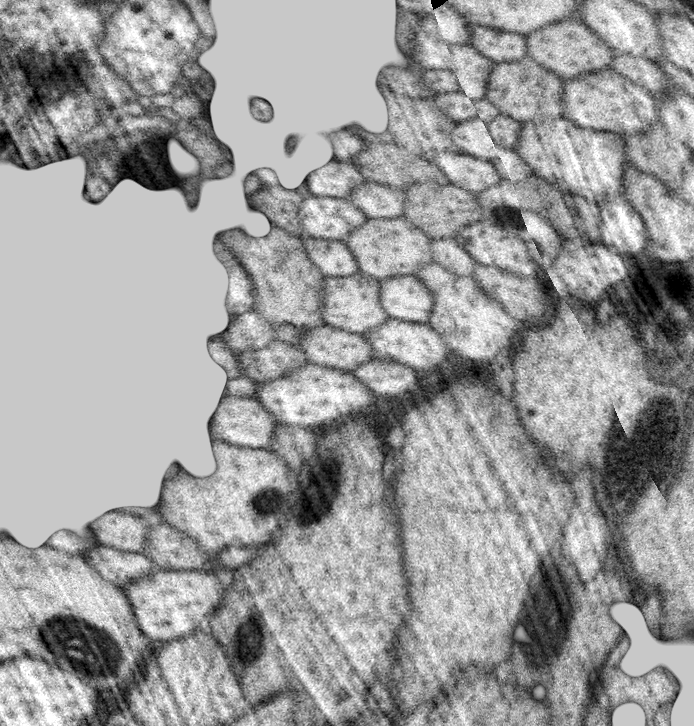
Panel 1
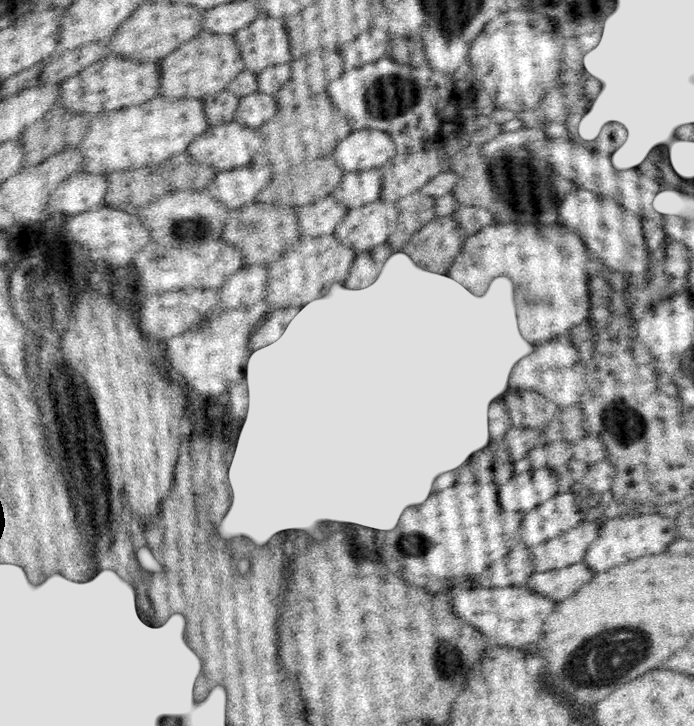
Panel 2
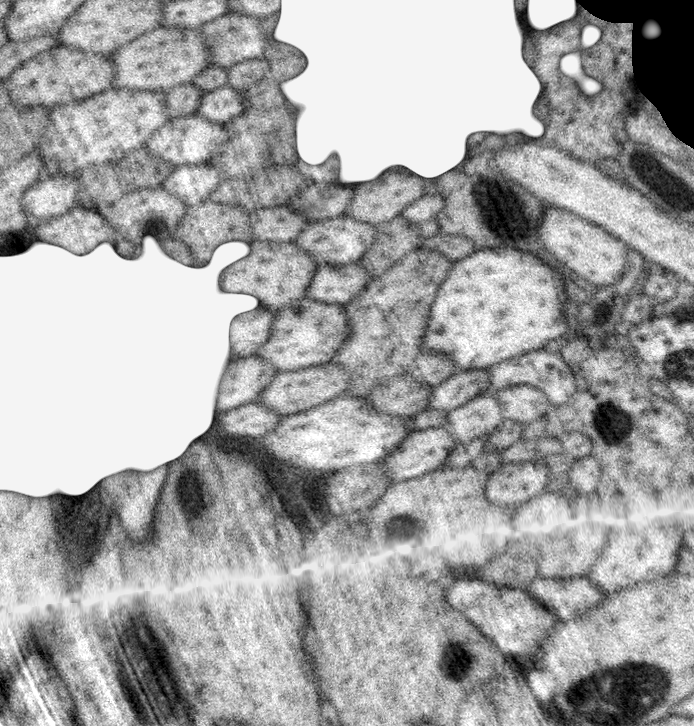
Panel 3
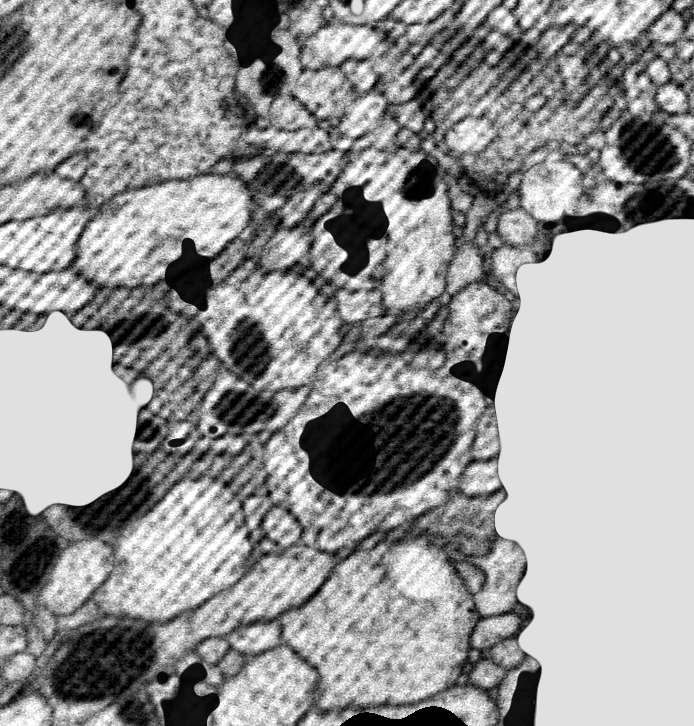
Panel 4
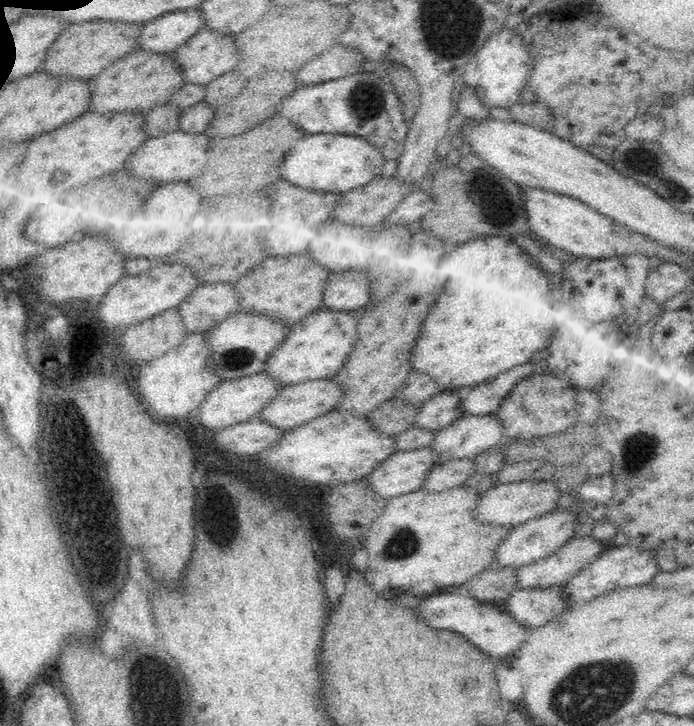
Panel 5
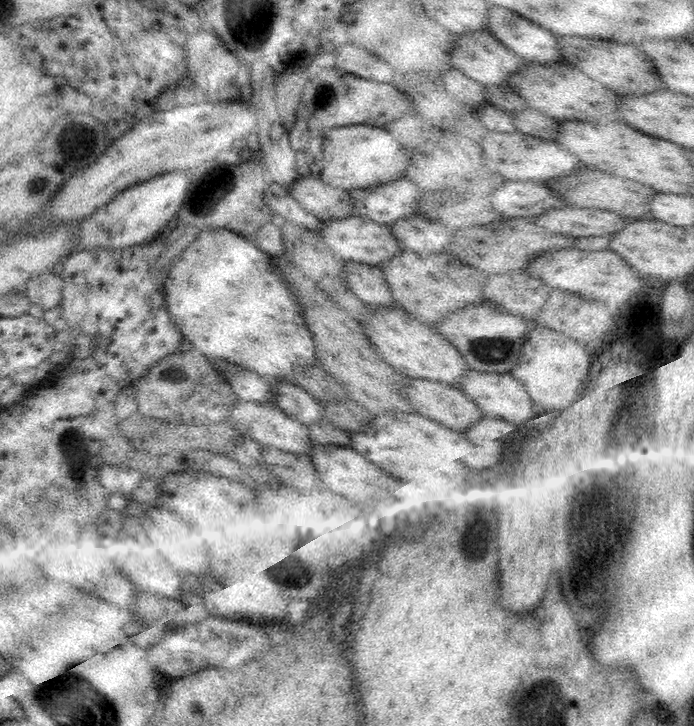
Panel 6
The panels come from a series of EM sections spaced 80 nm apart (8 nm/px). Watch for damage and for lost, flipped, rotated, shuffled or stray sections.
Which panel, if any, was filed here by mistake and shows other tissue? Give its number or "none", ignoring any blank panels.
4

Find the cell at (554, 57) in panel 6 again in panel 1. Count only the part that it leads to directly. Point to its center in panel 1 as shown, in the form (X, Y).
(498, 45)

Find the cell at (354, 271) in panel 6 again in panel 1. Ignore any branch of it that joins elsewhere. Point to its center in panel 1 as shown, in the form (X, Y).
(332, 258)

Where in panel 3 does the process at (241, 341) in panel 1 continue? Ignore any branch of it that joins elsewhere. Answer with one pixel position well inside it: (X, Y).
(433, 368)

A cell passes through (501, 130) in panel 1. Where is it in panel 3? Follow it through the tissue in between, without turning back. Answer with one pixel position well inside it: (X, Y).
(182, 101)

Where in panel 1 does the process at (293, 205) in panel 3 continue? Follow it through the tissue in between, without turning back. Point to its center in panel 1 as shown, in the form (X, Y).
(331, 179)

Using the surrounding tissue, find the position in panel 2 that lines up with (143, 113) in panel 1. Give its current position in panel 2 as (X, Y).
(533, 126)

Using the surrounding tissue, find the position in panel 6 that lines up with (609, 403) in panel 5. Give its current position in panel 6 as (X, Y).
(107, 391)

